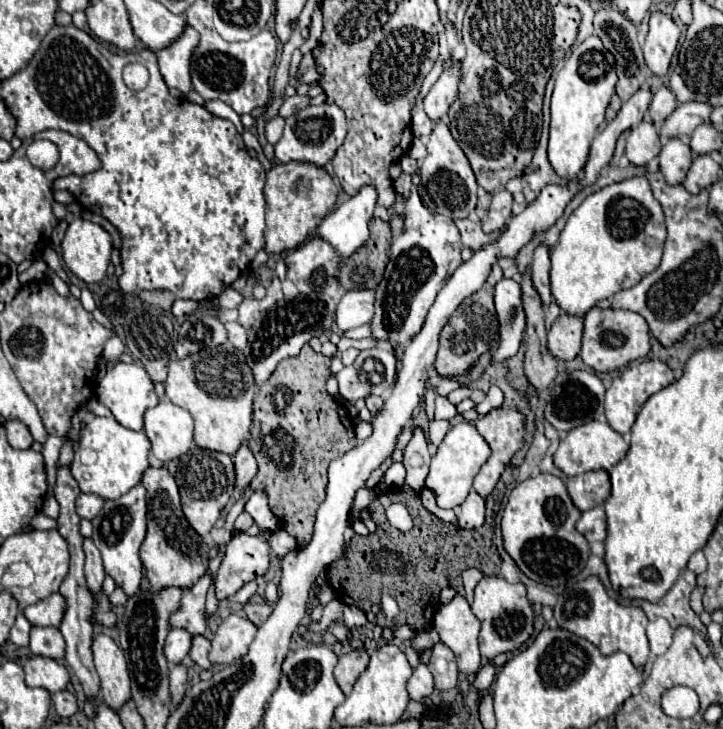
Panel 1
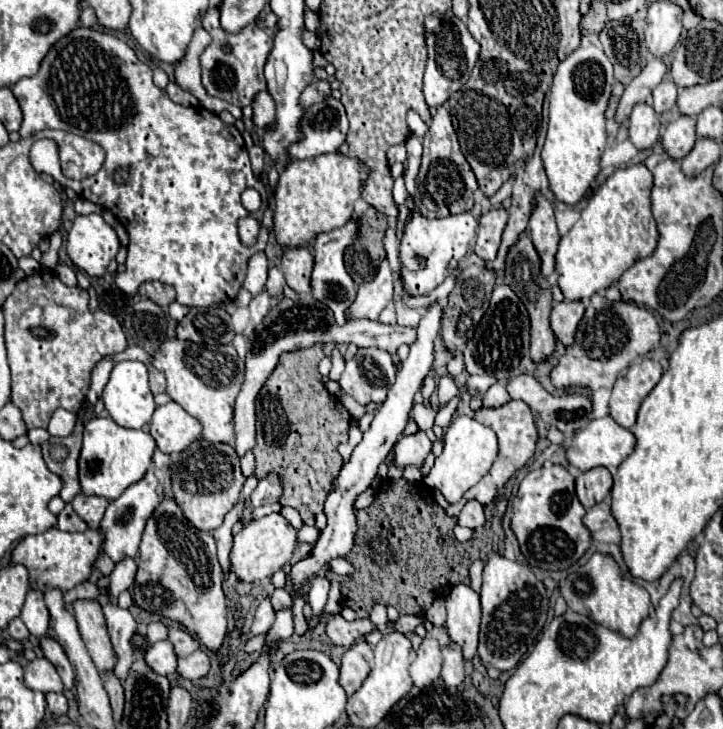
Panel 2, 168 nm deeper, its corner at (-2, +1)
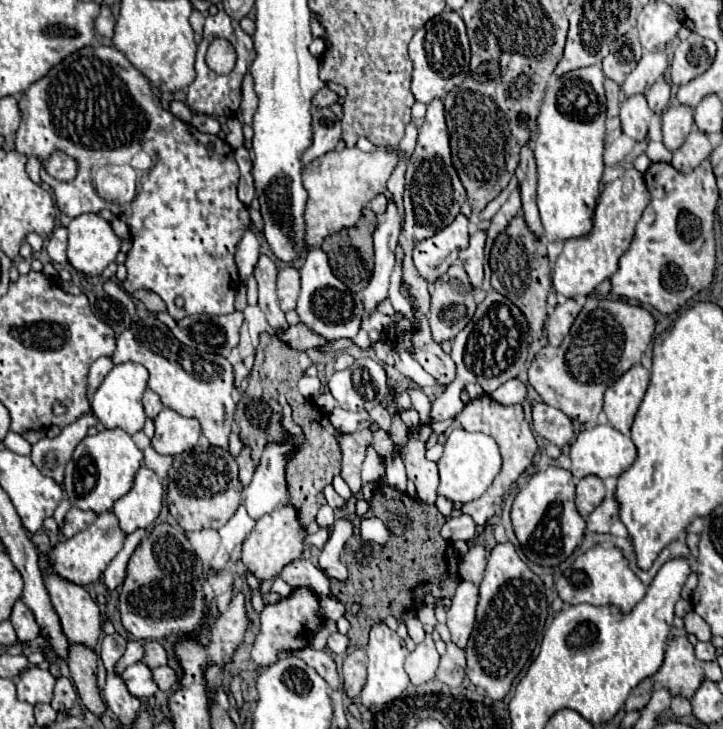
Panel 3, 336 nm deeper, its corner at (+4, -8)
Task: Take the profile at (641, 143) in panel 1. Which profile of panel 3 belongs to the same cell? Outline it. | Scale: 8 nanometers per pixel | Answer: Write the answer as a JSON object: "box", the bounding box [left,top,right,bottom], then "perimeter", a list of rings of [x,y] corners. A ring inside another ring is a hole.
{"box":[621,95,653,141],"perimeter":[[[633,95],[621,103],[621,125],[623,133],[635,141],[647,139],[647,129],[653,113],[647,107],[643,95]]]}

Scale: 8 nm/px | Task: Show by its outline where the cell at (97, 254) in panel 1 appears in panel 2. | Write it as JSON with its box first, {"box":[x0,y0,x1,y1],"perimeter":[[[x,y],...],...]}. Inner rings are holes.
{"box":[67,214,119,276],"perimeter":[[[101,214],[77,216],[67,236],[69,258],[89,276],[103,276],[109,262],[117,256],[119,246],[115,230],[101,218]]]}

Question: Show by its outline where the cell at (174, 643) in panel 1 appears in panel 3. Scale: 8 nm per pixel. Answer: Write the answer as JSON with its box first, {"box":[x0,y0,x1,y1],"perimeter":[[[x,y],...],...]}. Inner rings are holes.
{"box":[121,661,159,699],"perimeter":[[[137,661],[131,667],[127,667],[121,675],[123,675],[125,683],[127,683],[129,693],[135,695],[135,697],[139,697],[139,699],[149,699],[159,689],[157,683],[155,683],[155,679],[153,679],[151,669],[145,663],[141,663],[141,661]]]}

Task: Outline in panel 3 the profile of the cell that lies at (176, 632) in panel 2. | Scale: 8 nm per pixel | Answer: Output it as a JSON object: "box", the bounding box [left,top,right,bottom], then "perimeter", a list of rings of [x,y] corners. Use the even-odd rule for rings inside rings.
{"box":[143,641,167,669],"perimeter":[[[145,641],[145,649],[147,649],[147,653],[145,653],[145,657],[143,657],[143,663],[149,663],[149,667],[151,669],[155,669],[155,667],[161,667],[161,665],[167,665],[167,651],[165,651],[165,647],[159,643],[159,641]]]}

